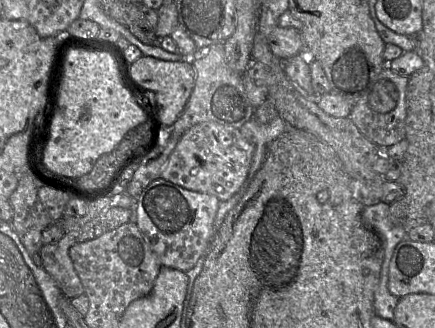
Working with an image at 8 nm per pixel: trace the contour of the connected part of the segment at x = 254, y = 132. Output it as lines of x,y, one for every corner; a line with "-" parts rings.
277,116
277,118
266,124
259,123
252,118
238,129
241,135
251,145
254,145
251,167
243,187
247,187
249,181
262,166
269,144
277,139
287,128
287,124
280,116

